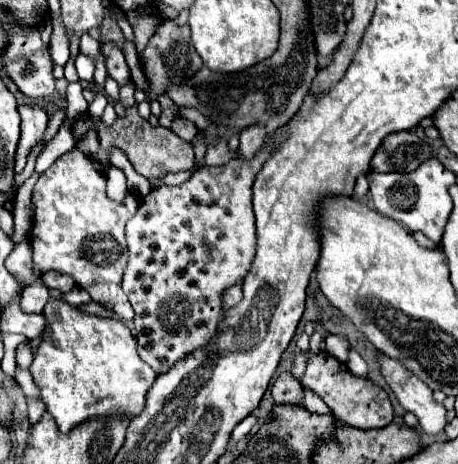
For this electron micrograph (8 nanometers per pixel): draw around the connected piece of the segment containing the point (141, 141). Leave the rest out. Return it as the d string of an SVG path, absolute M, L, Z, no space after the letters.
M128 107L124 111L124 115L116 117L116 121L112 125L104 125L102 121L96 121L90 113L82 113L76 115L74 121L70 123L70 133L76 139L76 145L88 135L88 131L94 129L98 133L100 139L100 149L96 155L92 157L92 163L96 165L96 169L100 169L100 173L108 173L110 169L110 161L108 161L108 151L112 147L120 149L126 153L128 161L134 165L134 169L138 173L142 173L146 179L160 179L166 173L178 173L178 171L186 171L194 167L194 151L192 145L186 143L184 139L180 139L178 135L174 135L170 129L160 127L160 125L152 125L150 121L146 121L144 117L140 117L136 107Z

